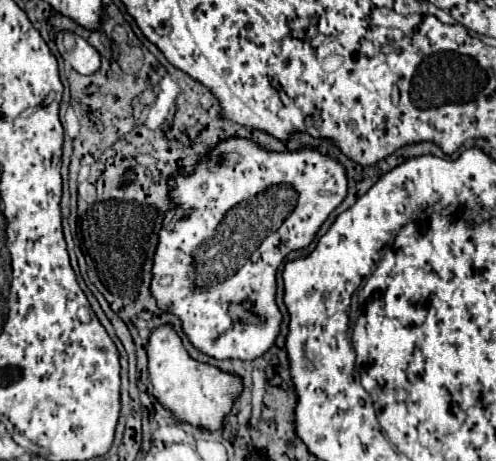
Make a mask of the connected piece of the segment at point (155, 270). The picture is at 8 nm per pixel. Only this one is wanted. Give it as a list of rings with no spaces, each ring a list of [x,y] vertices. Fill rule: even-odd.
[[[229,137],[227,141],[219,141],[219,145],[215,145],[215,149],[211,149],[207,157],[209,159],[199,163],[189,173],[185,173],[185,169],[177,169],[167,179],[167,185],[171,187],[171,191],[169,191],[171,193],[171,207],[163,215],[163,229],[159,231],[159,243],[157,243],[155,257],[153,257],[151,295],[155,297],[159,309],[175,315],[181,321],[181,327],[183,327],[187,339],[201,353],[205,353],[213,359],[219,359],[219,361],[225,361],[225,359],[253,361],[253,359],[259,359],[263,353],[269,351],[269,347],[273,345],[273,341],[279,333],[281,313],[279,313],[279,307],[275,303],[275,273],[277,273],[277,267],[281,265],[281,261],[285,259],[287,253],[291,253],[293,249],[307,247],[313,241],[319,227],[323,225],[323,221],[329,217],[329,213],[337,205],[341,205],[341,201],[347,197],[347,185],[349,185],[347,171],[337,159],[331,159],[331,157],[323,155],[319,149],[303,145],[297,151],[269,151],[269,149],[263,149],[261,145],[255,145],[255,141],[247,141],[245,137]]]

